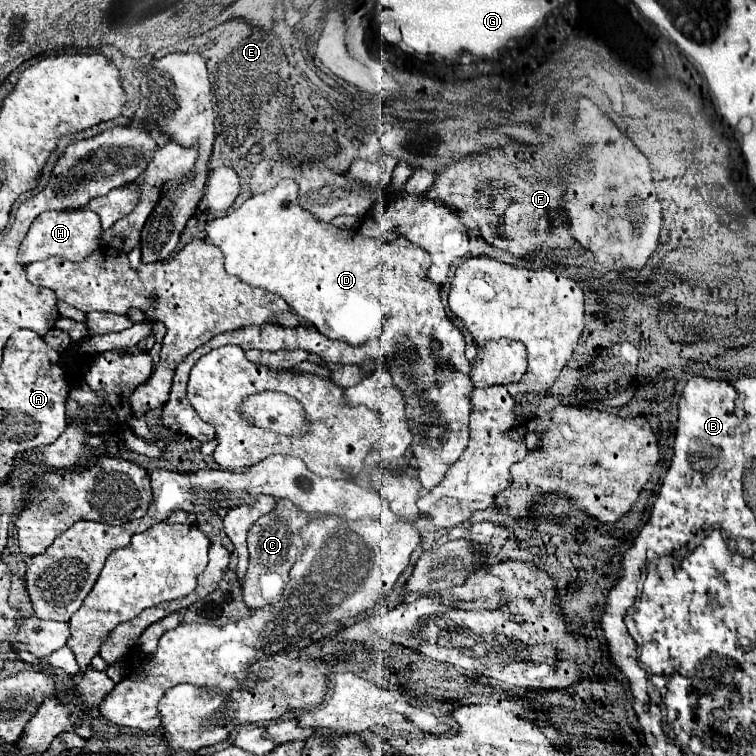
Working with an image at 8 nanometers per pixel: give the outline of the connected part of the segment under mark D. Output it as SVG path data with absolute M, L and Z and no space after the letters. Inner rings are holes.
M282 180L268 192L248 198L234 212L208 222L206 240L222 250L228 274L284 298L298 316L324 336L352 346L362 346L384 336L386 342L394 344L396 354L388 354L386 364L394 378L394 386L406 396L406 424L410 424L414 436L410 448L418 462L422 492L429 492L432 486L442 481L450 464L458 460L468 444L468 394L474 384L470 380L470 362L464 356L464 336L446 316L440 302L440 290L426 282L428 252L406 238L382 244L374 238L362 236L358 230L344 230L318 222L298 204L296 196L298 184L294 180ZM438 360L450 360L450 364L454 364L454 376L442 376L442 380L438 380Z

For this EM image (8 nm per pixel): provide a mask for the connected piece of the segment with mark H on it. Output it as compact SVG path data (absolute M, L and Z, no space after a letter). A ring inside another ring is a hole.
M72 210L72 212L44 212L34 220L30 226L30 232L26 234L20 252L18 262L30 264L34 260L42 260L48 256L62 256L66 260L84 260L88 254L92 254L100 246L100 220L90 210Z

